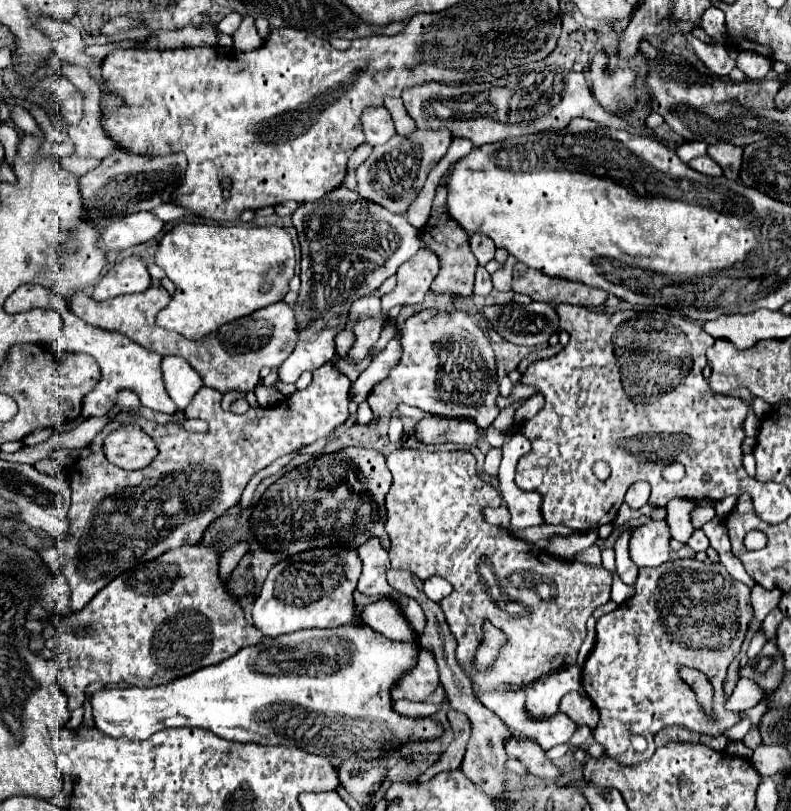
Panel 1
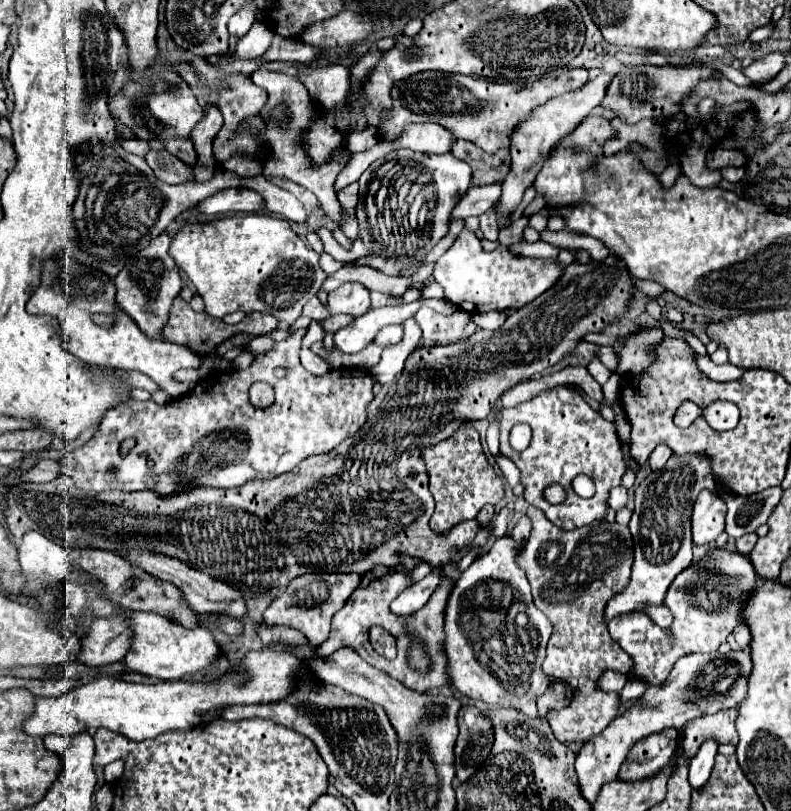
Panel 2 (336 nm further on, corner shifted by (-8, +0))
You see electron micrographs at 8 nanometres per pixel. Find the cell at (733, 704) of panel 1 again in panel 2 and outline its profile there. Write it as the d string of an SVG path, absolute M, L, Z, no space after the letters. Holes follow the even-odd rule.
M709 739L699 749L699 755L695 755L695 759L689 763L689 783L695 791L701 791L709 781L711 769L715 765L715 755L717 755L717 743Z

